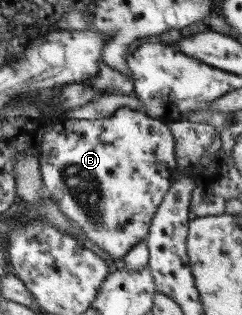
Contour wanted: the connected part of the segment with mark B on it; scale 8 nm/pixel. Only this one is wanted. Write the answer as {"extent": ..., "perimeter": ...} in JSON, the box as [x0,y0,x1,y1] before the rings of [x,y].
{"extent":[38,106,180,263],"perimeter":[[[123,106],[110,117],[99,120],[68,119],[64,116],[40,139],[38,162],[47,196],[57,202],[59,210],[73,220],[70,224],[83,232],[87,240],[95,242],[109,258],[120,263],[127,252],[149,234],[153,215],[180,174],[175,161],[175,139],[169,130],[169,123]]]}

